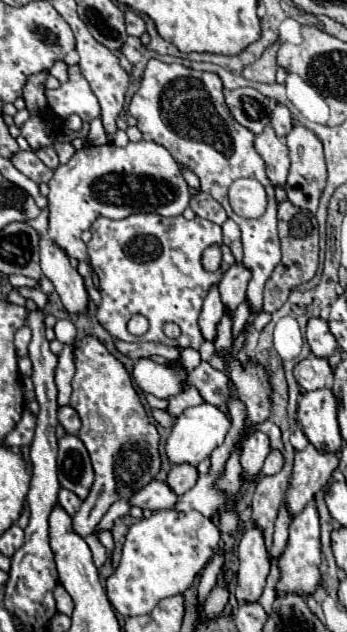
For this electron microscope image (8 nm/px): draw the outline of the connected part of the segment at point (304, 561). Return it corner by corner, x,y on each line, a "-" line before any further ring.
308,503
302,513
298,513
290,523
290,537
288,543
278,557
278,569
280,569
280,581
276,585
276,593
296,593
300,597
312,595
320,581
322,581
322,543
320,543
320,523
318,523
318,511
314,503

